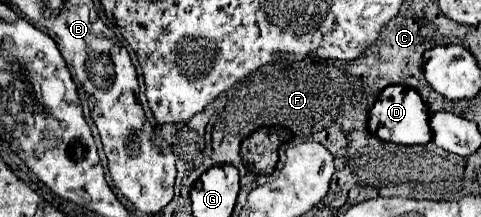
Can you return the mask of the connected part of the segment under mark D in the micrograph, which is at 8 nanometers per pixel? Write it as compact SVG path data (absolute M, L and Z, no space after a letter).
M386 86L376 104L372 106L368 114L368 130L380 138L382 142L394 142L394 144L426 144L432 140L432 132L428 132L428 106L420 100L418 92L406 86Z

